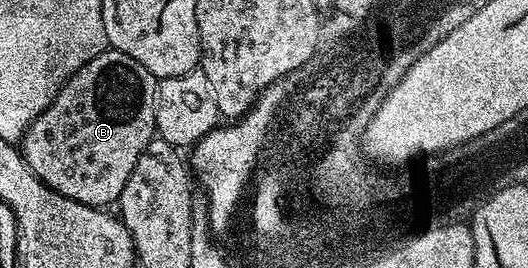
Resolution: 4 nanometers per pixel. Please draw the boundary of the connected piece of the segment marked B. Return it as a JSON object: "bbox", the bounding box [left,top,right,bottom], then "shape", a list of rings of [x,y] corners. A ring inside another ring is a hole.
{"bbox":[19,48,158,209],"shape":[[[109,48],[101,52],[95,58],[91,58],[91,62],[84,64],[83,67],[62,86],[57,97],[53,99],[53,104],[47,106],[47,110],[43,110],[43,114],[39,114],[33,119],[32,126],[28,128],[19,141],[21,156],[27,162],[27,166],[31,171],[34,172],[43,183],[47,186],[51,186],[51,190],[55,190],[75,202],[89,204],[92,208],[104,209],[106,206],[116,205],[123,194],[123,186],[127,186],[127,178],[131,178],[131,170],[135,170],[135,162],[139,162],[139,154],[143,154],[145,147],[155,138],[157,131],[155,110],[157,109],[158,83],[158,77],[153,76],[151,70],[147,70],[147,66],[139,66],[139,62],[135,62],[135,58],[127,58],[127,54],[123,54],[114,48]]]}

